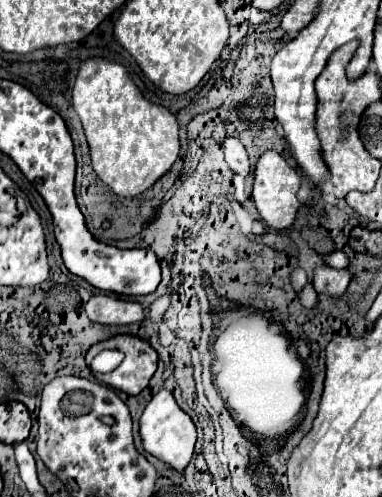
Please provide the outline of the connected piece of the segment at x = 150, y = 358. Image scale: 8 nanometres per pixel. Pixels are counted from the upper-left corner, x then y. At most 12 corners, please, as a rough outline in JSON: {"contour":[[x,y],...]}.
{"contour":[[133,335],[97,343],[85,361],[103,349],[125,353],[123,363],[95,375],[127,395],[141,393],[157,369],[155,349]]}

